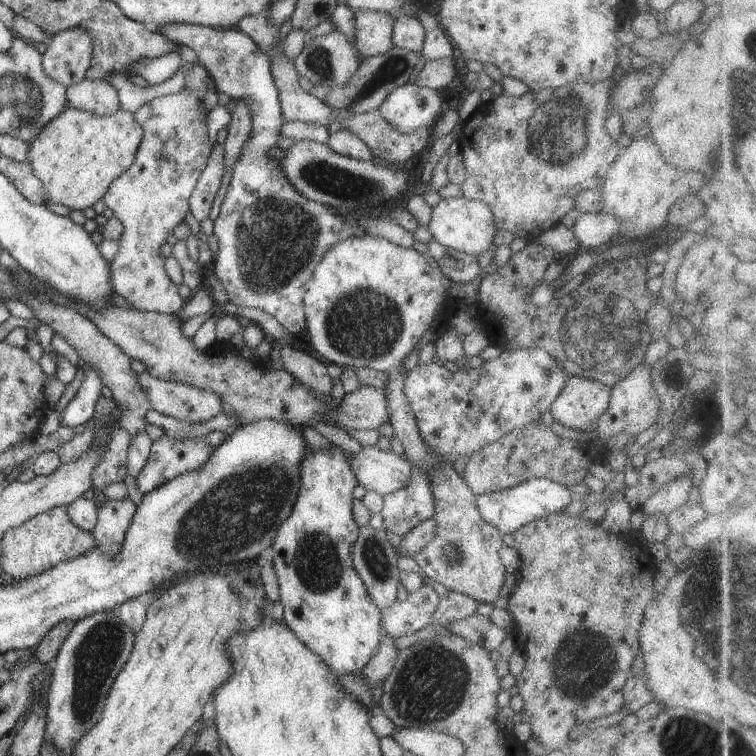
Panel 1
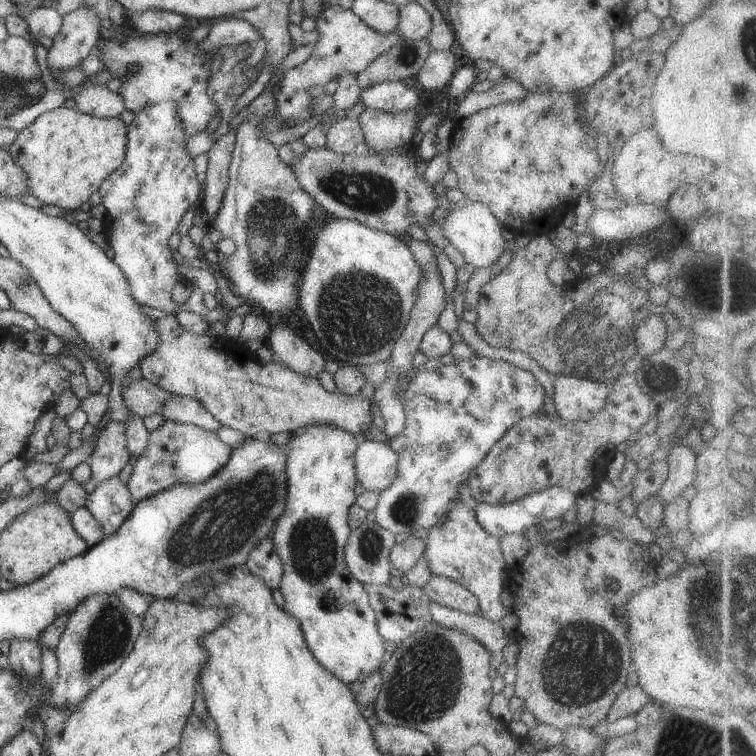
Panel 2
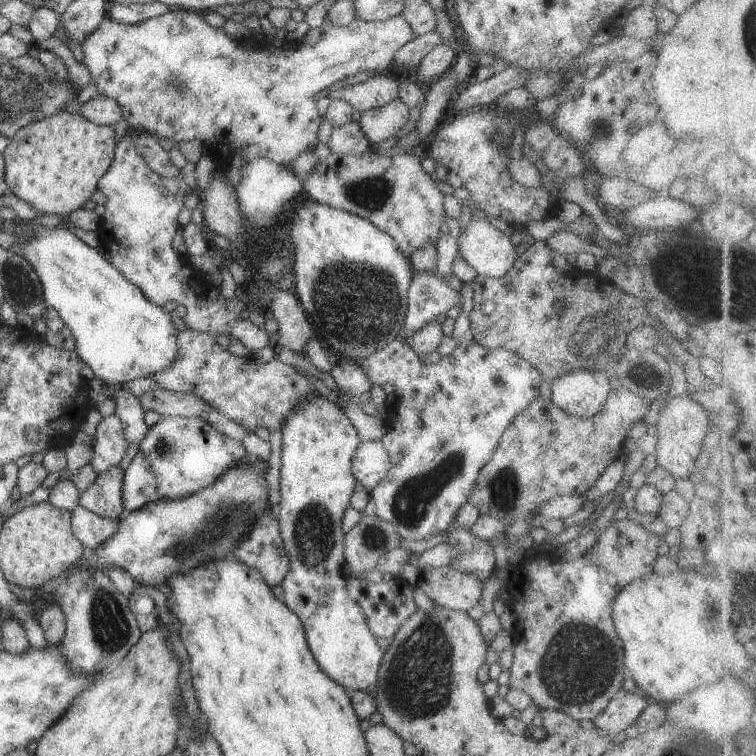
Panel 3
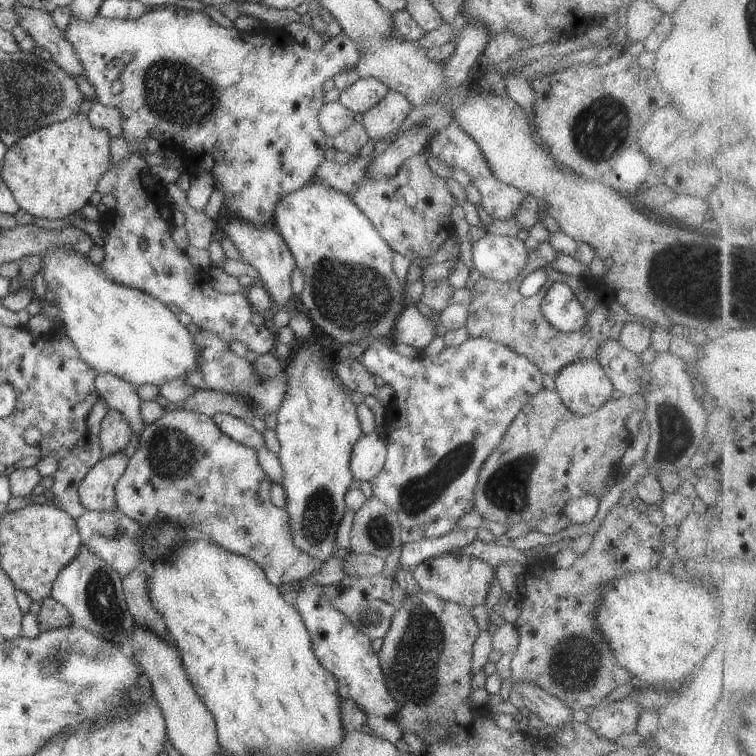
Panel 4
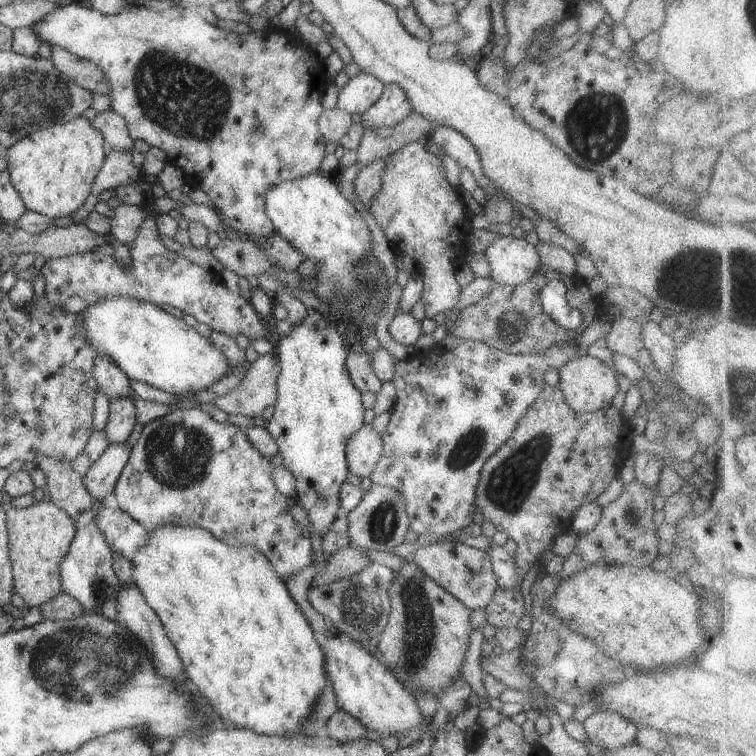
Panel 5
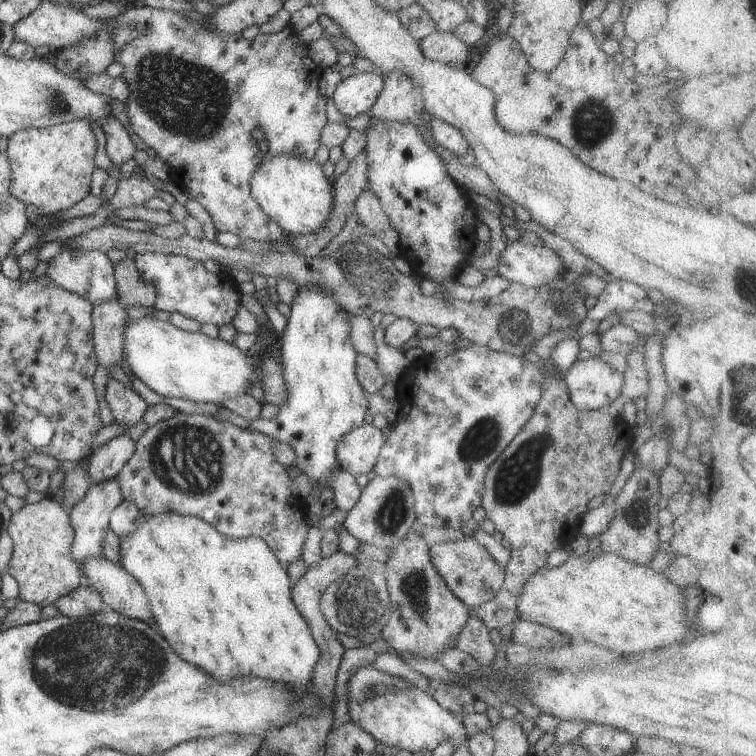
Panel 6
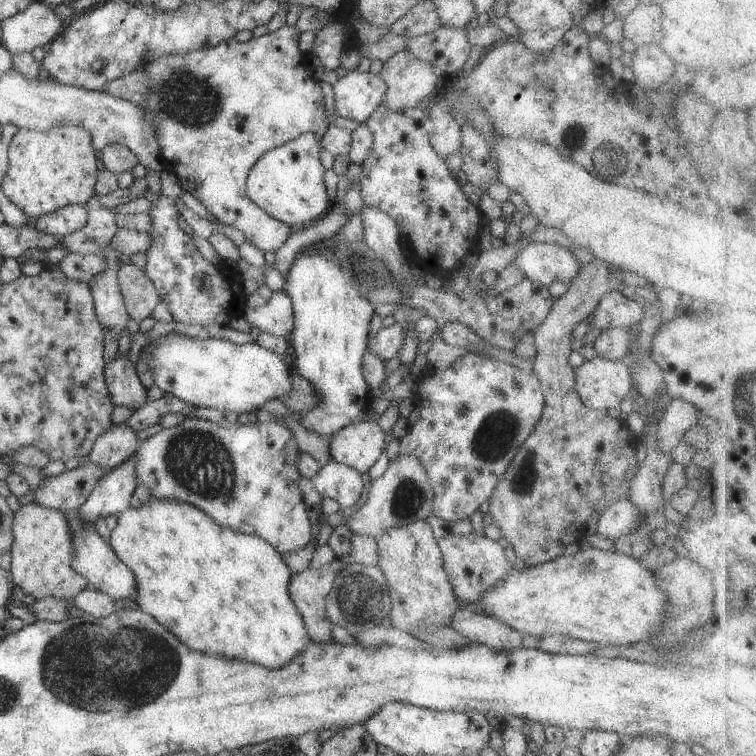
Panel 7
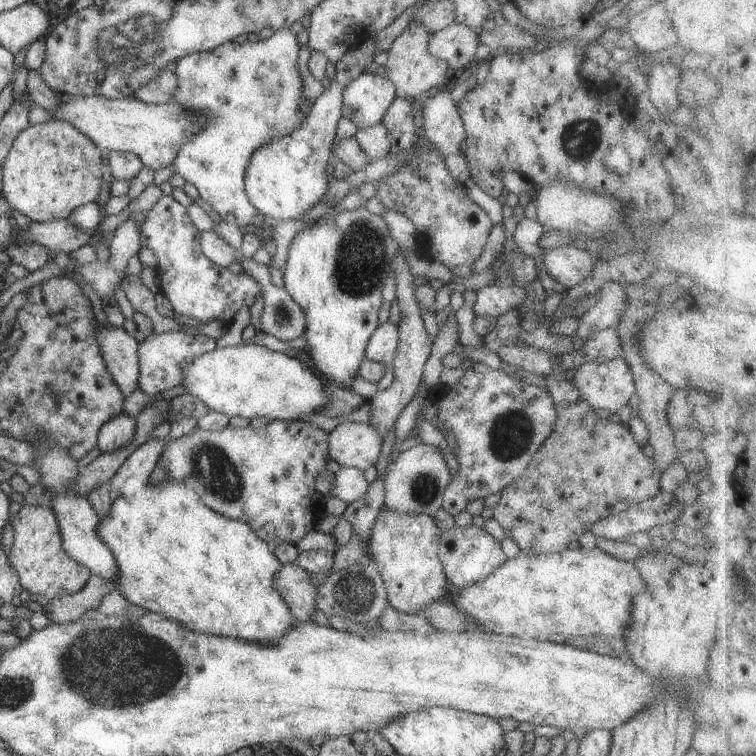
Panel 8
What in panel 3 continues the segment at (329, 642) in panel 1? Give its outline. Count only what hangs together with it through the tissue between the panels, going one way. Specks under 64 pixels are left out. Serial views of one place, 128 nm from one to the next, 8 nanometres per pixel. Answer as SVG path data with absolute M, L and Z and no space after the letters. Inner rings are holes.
M322 396L300 402L282 422L281 432L281 489L276 516L290 560L290 570L281 582L284 603L304 624L308 646L320 668L348 691L374 693L385 652L370 632L364 610L350 598L348 578L342 573L342 520L357 482L351 460L361 440L344 410Z

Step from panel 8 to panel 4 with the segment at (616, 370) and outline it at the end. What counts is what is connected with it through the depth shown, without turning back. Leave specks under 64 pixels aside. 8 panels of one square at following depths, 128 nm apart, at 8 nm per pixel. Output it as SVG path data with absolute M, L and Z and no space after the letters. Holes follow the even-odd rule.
M597 359L576 360L555 375L554 390L562 404L578 416L586 416L604 406L613 386Z

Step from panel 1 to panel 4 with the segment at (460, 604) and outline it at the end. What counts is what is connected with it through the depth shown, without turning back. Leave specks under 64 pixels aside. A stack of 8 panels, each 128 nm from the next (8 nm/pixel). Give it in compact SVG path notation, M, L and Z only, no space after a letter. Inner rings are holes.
M451 553L432 556L424 562L420 562L413 570L414 578L421 590L434 592L442 600L456 602L469 609L485 604L494 574L495 569L478 558L468 558L468 556L458 556L458 554Z

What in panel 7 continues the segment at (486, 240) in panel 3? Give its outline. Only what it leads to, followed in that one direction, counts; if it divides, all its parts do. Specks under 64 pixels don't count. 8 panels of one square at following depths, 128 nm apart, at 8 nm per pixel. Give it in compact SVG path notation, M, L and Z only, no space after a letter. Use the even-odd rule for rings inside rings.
M557 243L528 244L522 248L514 266L522 270L526 279L534 284L549 287L552 282L570 284L578 274L580 266L572 251Z

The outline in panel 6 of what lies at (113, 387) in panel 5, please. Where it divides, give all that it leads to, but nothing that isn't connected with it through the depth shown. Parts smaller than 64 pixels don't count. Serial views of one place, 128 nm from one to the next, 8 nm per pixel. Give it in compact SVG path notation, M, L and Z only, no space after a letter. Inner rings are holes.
M106 300L100 306L93 306L91 317L93 320L93 338L98 356L98 363L104 366L106 370L112 370L116 364L119 364L123 354L124 330L130 324L126 307L119 300Z

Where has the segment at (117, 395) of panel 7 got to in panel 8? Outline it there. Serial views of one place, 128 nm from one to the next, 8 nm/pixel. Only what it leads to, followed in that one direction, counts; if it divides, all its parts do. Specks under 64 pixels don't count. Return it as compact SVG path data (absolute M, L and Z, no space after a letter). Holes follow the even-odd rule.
M96 318L96 340L100 344L108 372L125 397L138 388L139 342L122 327L103 325Z

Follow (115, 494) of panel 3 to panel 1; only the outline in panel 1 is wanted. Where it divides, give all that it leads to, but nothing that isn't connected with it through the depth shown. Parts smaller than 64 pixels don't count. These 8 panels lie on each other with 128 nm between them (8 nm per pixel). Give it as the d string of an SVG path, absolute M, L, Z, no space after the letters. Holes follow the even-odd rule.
M128 496L121 500L107 498L97 505L98 516L92 534L97 547L110 558L114 558L122 550L126 530L132 522L137 506Z

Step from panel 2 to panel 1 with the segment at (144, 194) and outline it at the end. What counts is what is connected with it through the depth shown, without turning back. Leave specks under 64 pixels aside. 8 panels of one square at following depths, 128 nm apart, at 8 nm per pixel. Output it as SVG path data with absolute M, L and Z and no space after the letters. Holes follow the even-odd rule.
M202 65L189 67L184 73L185 84L180 92L155 98L143 104L134 113L136 122L144 130L142 142L138 146L132 166L108 186L103 198L104 204L112 210L113 216L116 216L123 225L123 232L118 240L118 251L114 260L110 262L112 288L130 306L141 311L178 314L185 303L181 297L182 293L179 293L179 285L172 282L164 268L166 257L164 250L166 238L173 234L175 226L184 221L184 216L189 210L190 197L202 171L208 164L208 157L211 155L213 143L208 138L206 116L204 116L200 104L204 104L204 96L208 94L210 84L214 84L215 80L214 78L212 80L213 76L207 74Z

